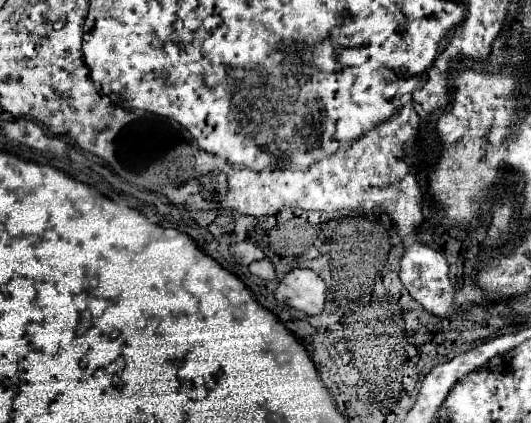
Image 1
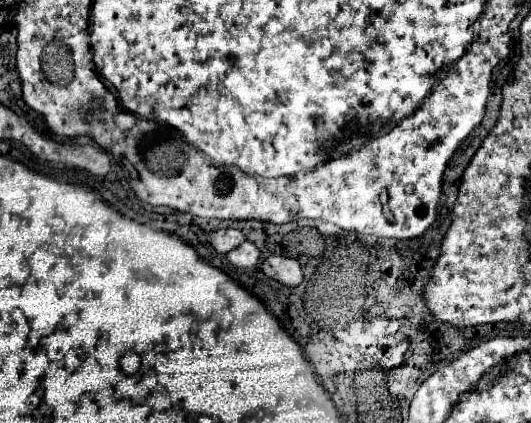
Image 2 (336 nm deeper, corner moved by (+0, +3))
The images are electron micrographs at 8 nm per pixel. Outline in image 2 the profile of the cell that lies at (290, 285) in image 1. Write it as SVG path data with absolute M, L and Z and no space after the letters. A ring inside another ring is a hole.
M269 256L263 264L261 270L267 278L279 280L285 286L299 286L303 282L303 270L295 258L287 256Z

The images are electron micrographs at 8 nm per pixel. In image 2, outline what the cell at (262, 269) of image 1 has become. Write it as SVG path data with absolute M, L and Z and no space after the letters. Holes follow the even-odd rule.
M245 240L241 246L237 246L237 250L231 250L227 254L227 260L237 268L253 268L259 260L259 250L253 242Z

